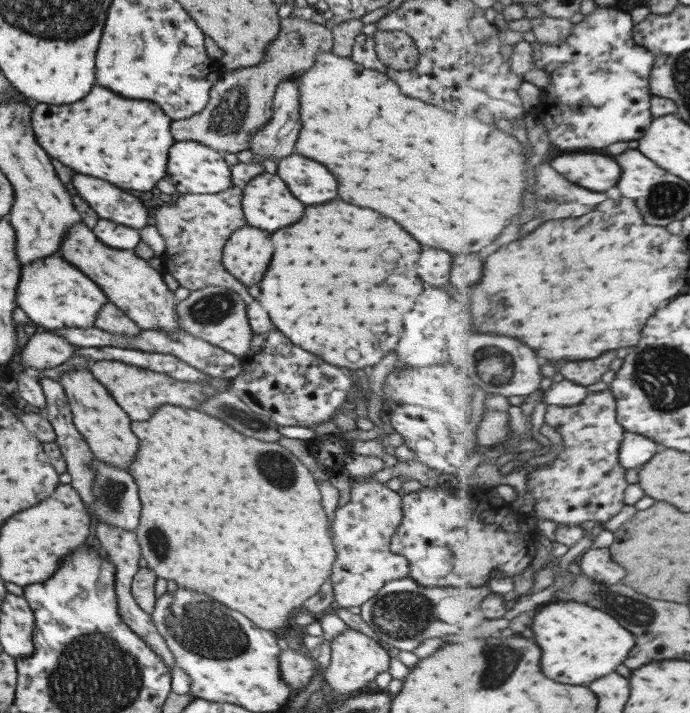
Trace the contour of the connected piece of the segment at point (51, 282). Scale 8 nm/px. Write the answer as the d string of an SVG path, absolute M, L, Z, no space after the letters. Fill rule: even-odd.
M48 256L21 266L20 280L16 291L16 302L30 320L52 330L52 328L86 328L92 326L96 314L108 298L104 292L82 272L62 258Z

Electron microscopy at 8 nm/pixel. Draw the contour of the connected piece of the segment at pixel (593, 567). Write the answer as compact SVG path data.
M611 547L590 548L584 554L579 570L588 573L596 582L618 584L626 578L626 568L614 562Z

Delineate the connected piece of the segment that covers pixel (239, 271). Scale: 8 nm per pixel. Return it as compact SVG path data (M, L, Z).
M239 228L230 235L221 261L223 267L244 284L254 286L262 280L272 258L270 234L258 228Z

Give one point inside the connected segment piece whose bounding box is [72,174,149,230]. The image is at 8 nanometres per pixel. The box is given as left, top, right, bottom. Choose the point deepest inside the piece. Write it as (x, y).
(109, 202)

